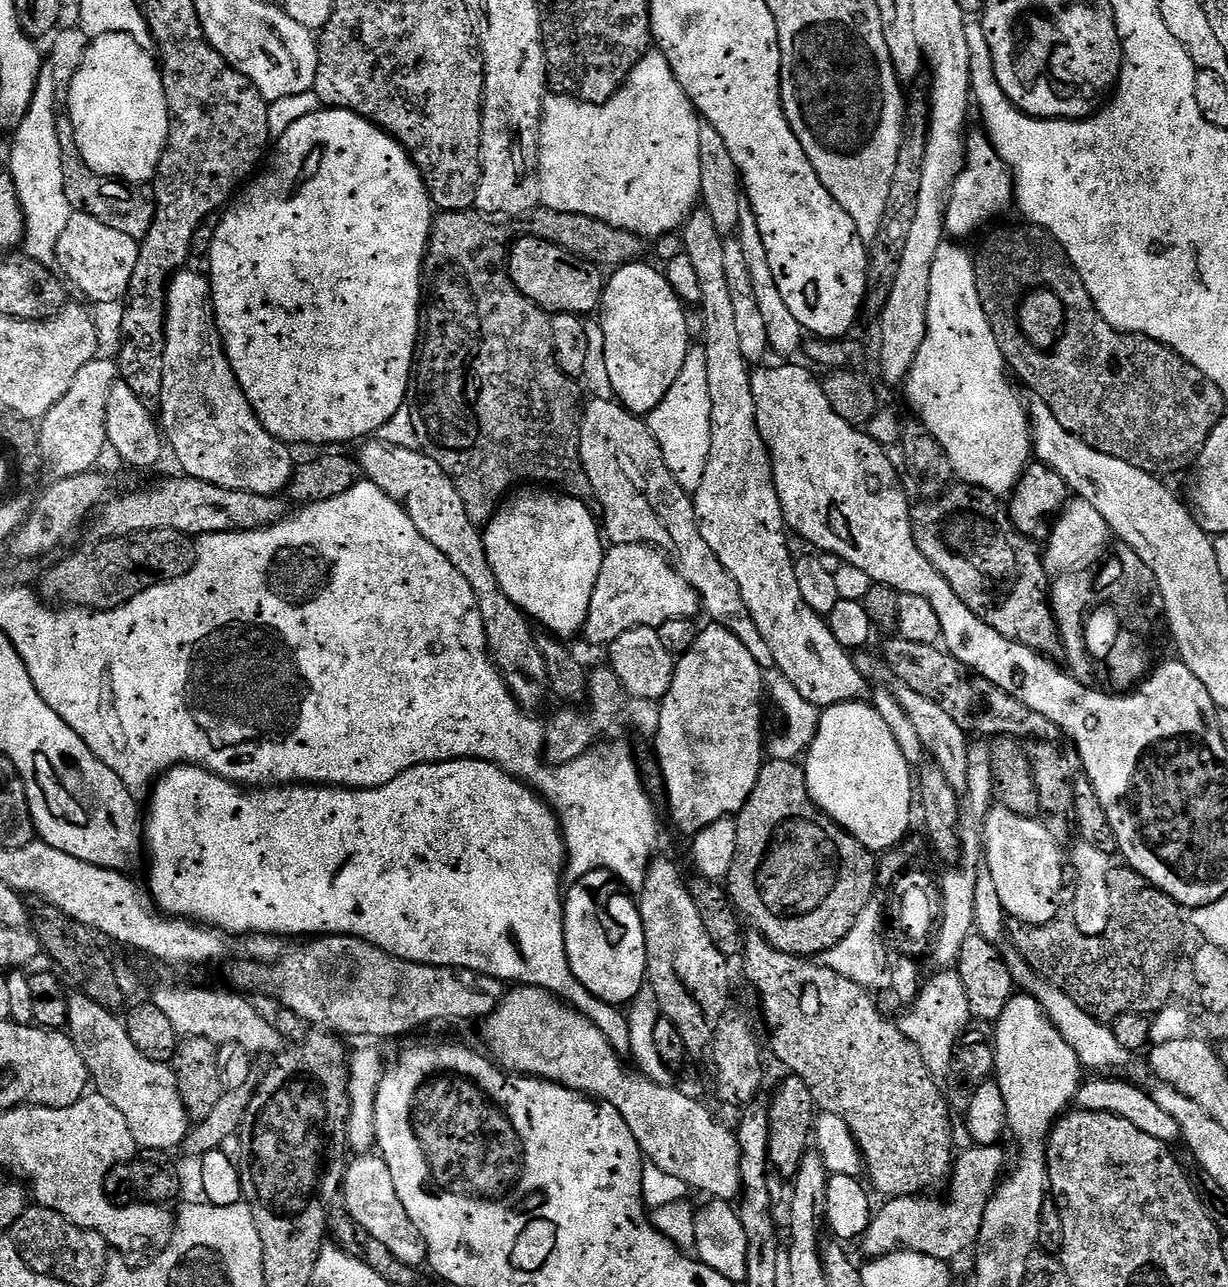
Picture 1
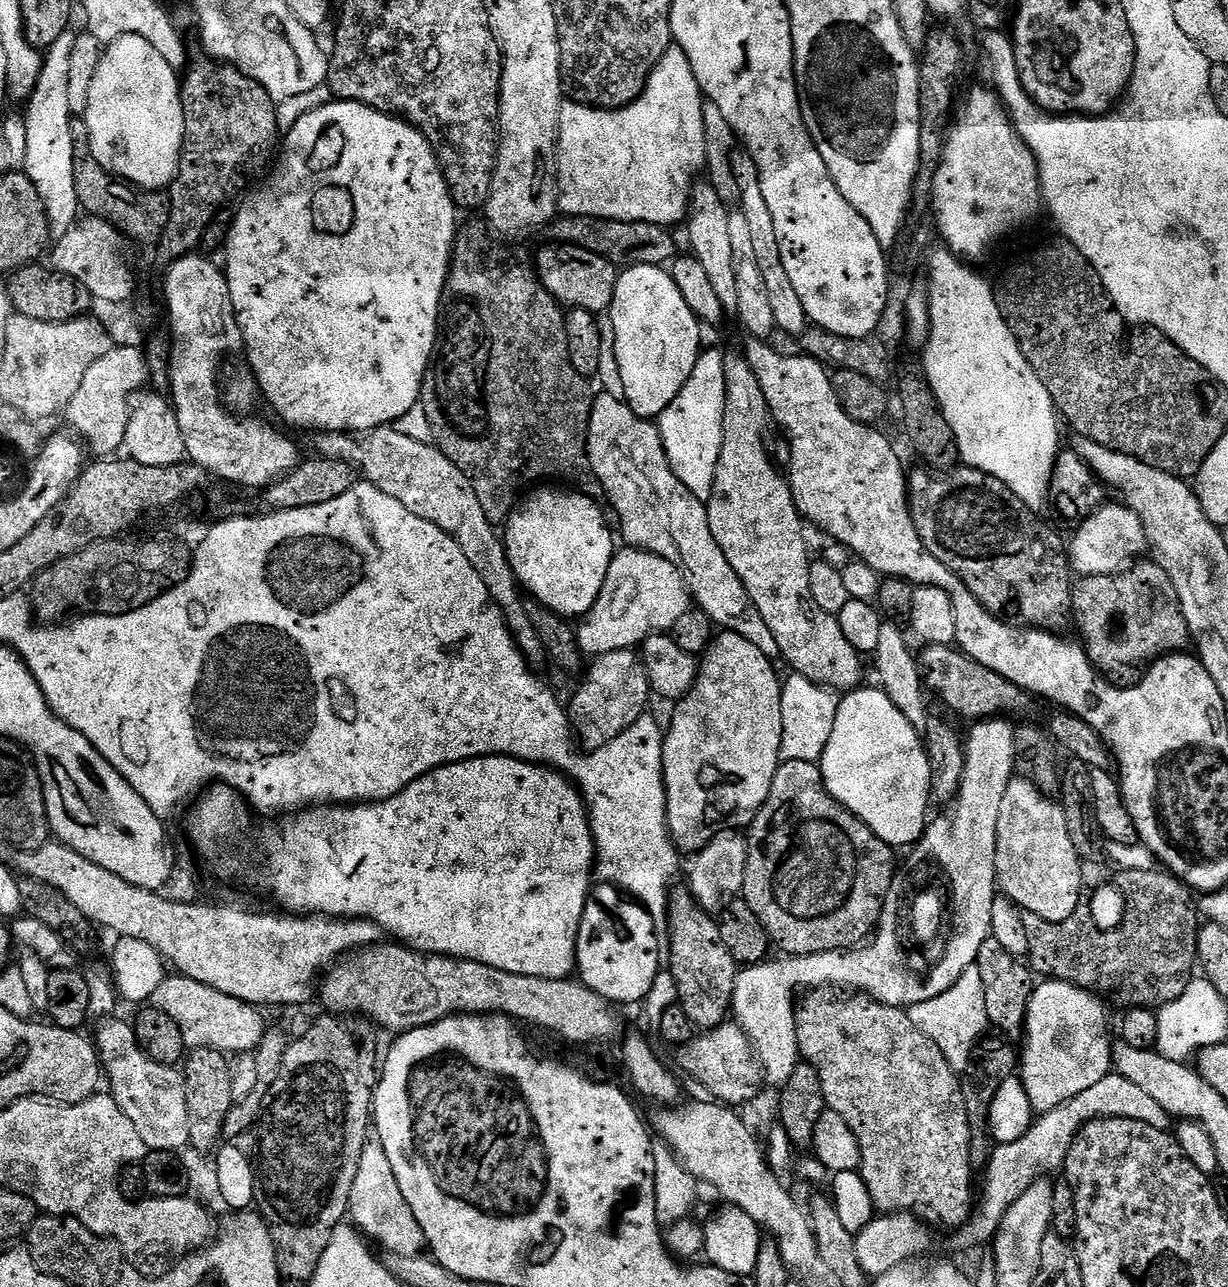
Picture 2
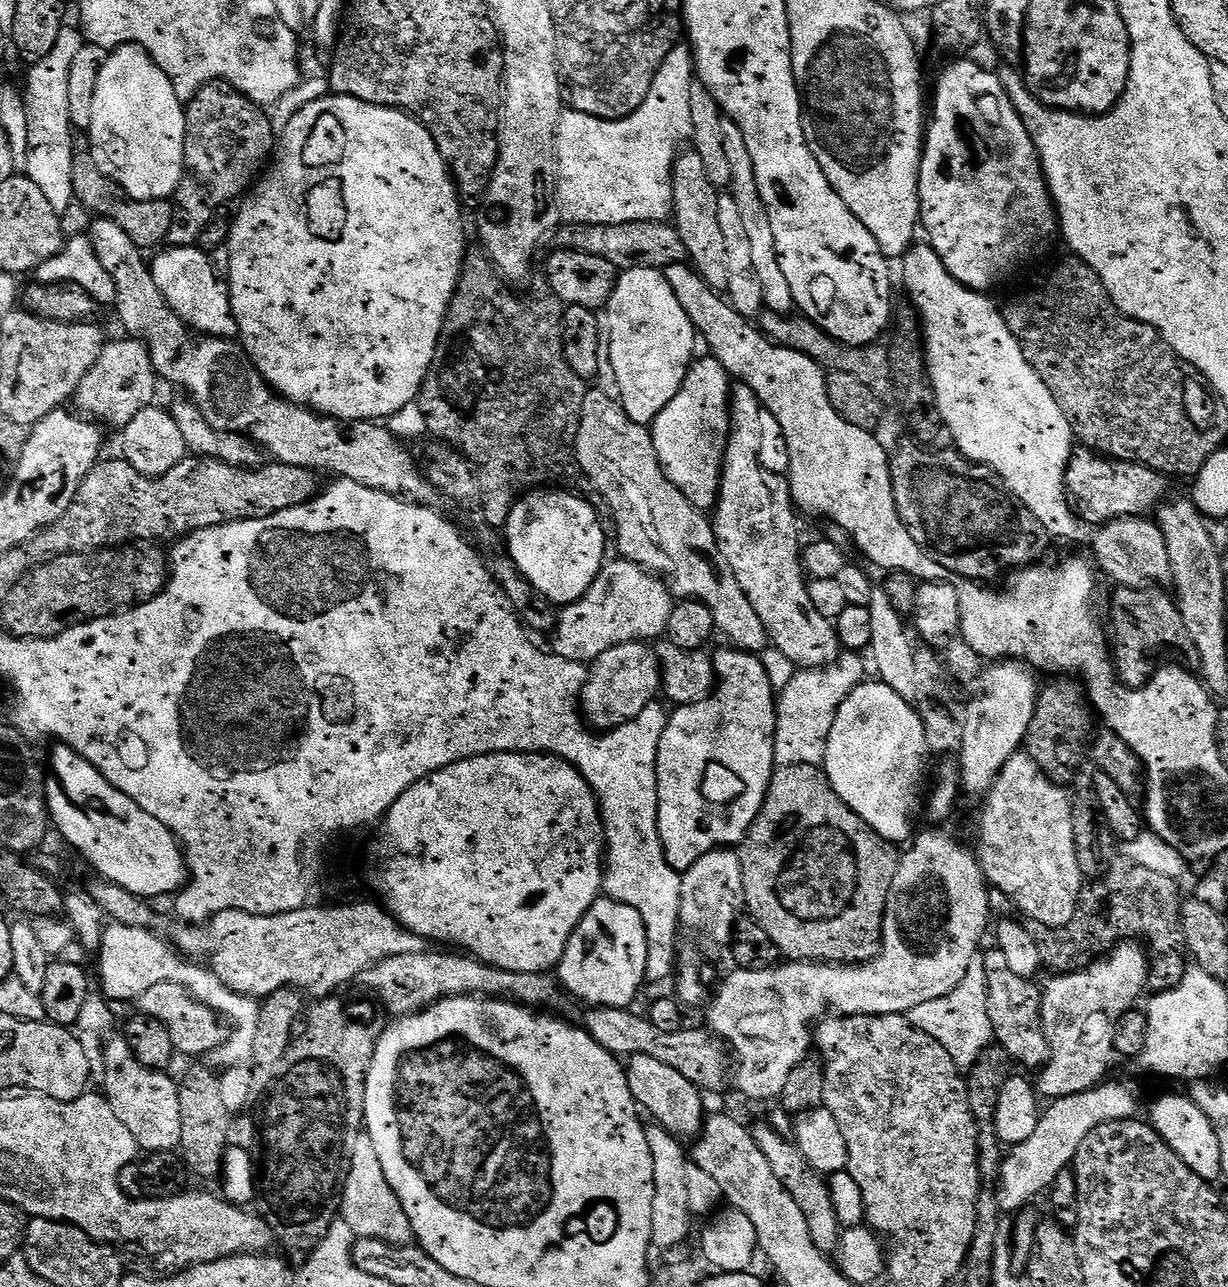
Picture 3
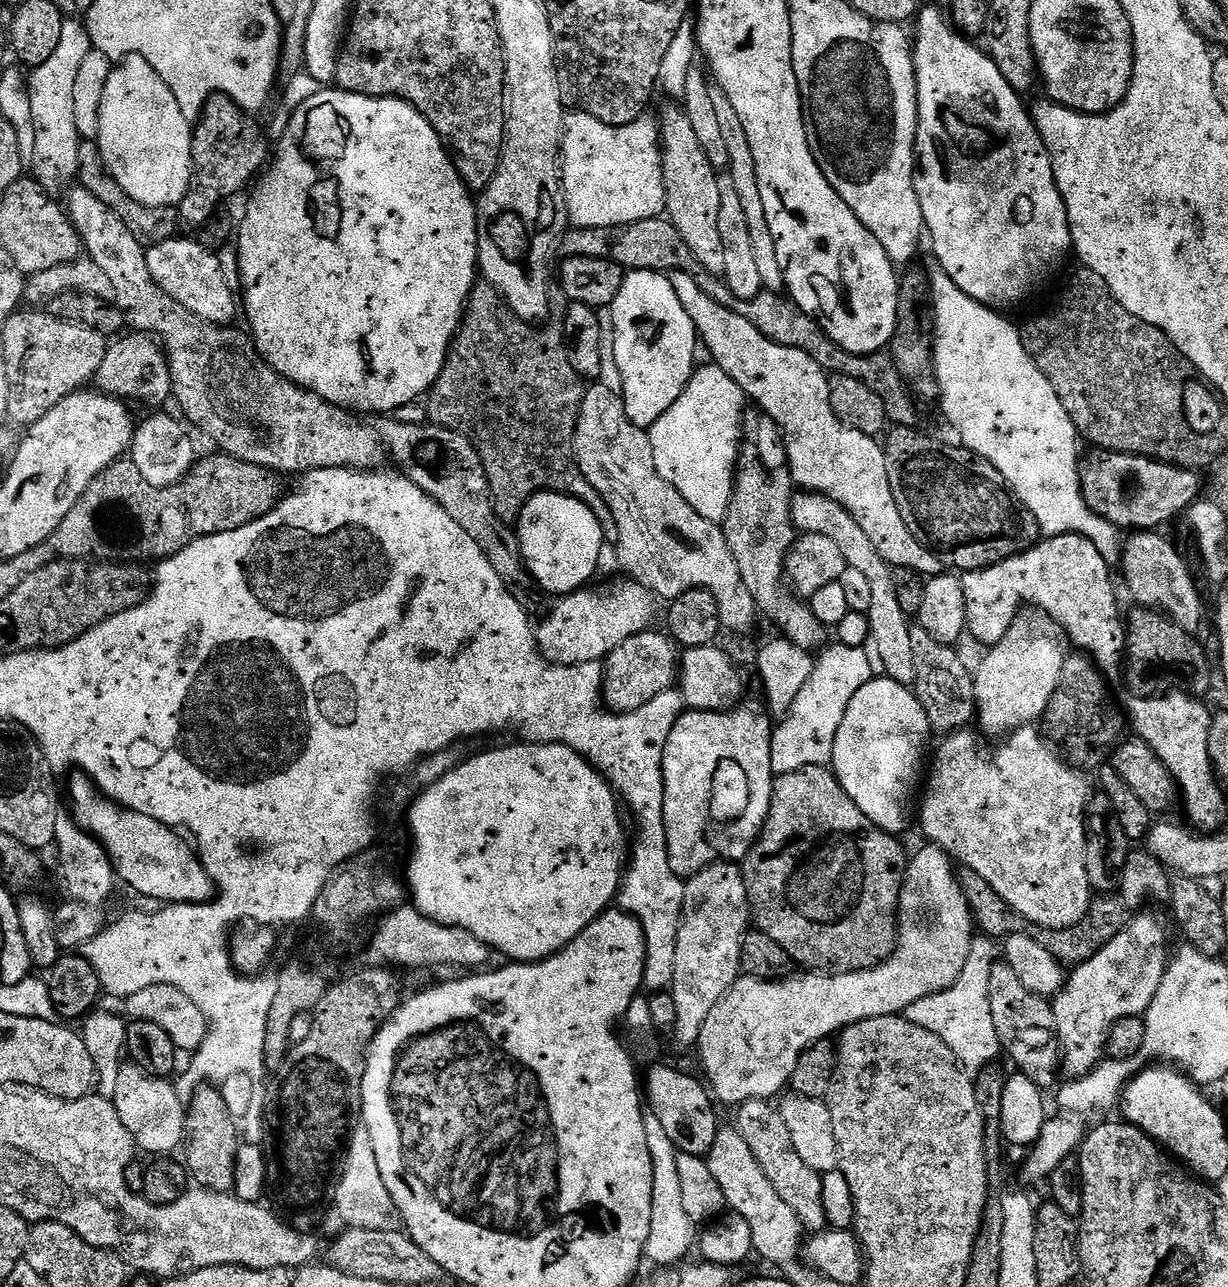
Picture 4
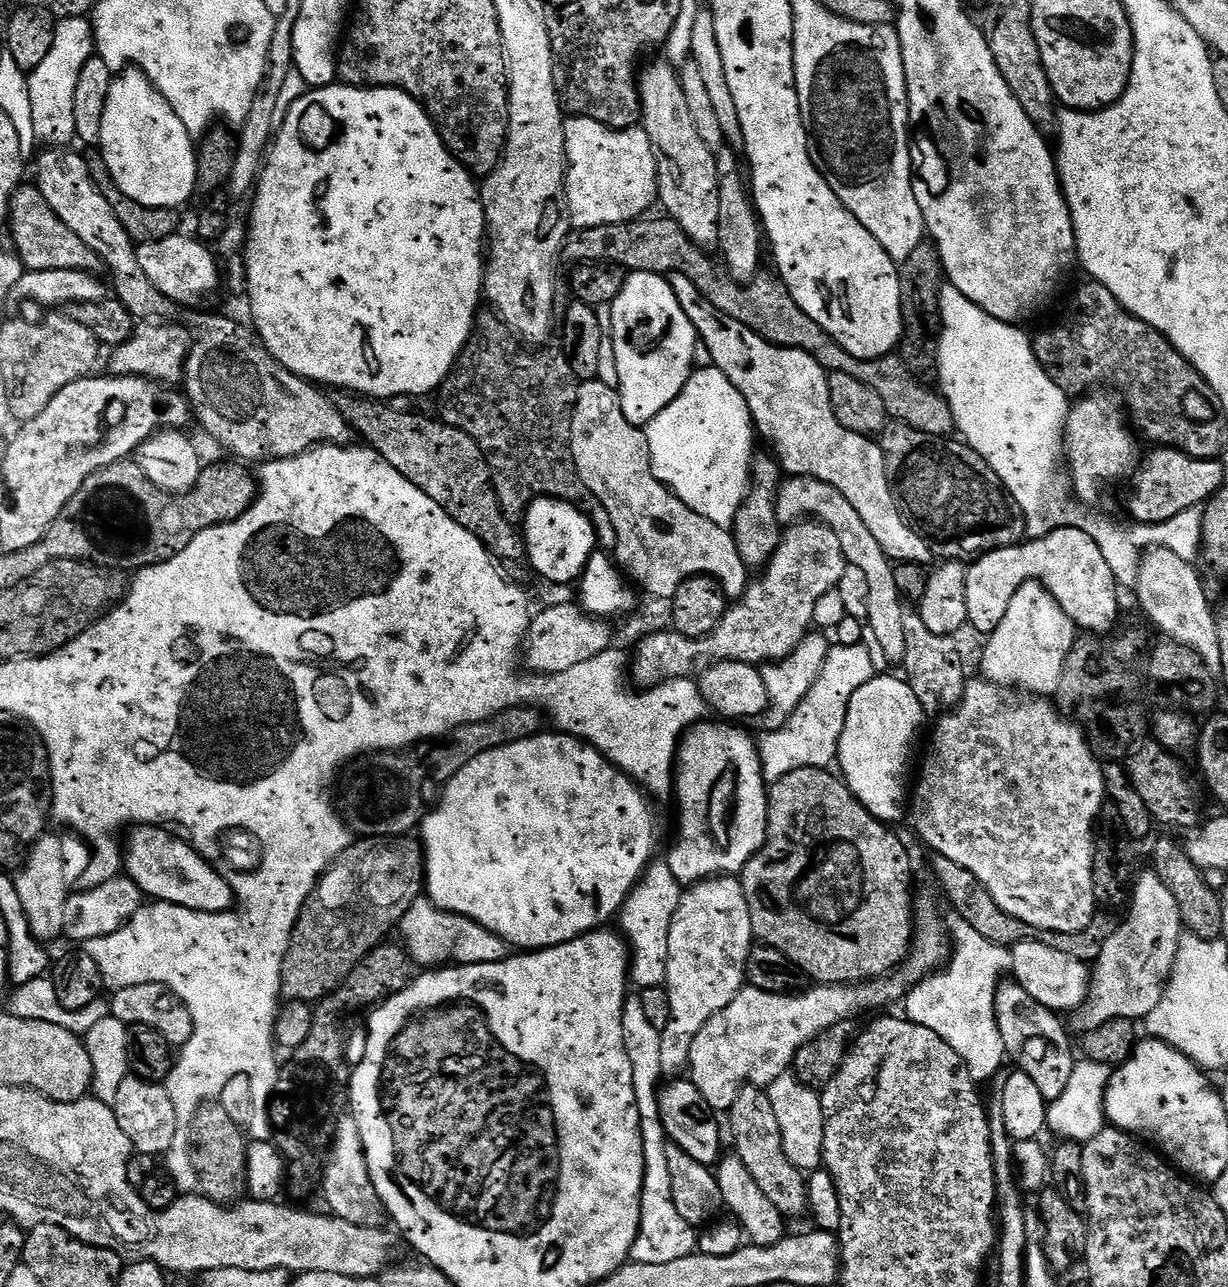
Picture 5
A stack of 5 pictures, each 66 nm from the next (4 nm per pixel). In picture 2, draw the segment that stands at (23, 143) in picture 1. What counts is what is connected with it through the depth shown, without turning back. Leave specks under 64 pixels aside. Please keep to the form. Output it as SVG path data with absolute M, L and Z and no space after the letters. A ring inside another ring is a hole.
M75 31L64 32L62 38L58 38L58 42L54 42L54 46L47 49L42 74L38 78L38 86L32 91L32 97L26 101L28 112L23 113L24 125L26 126L26 158L22 168L30 178L30 182L34 182L34 186L42 198L44 209L48 215L48 227L51 235L56 238L67 234L69 228L77 223L82 212L78 190L74 182L78 153L76 153L76 140L72 137L74 117L70 106L70 54L74 50L76 37Z

